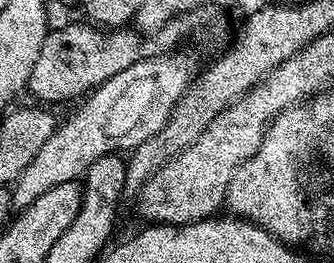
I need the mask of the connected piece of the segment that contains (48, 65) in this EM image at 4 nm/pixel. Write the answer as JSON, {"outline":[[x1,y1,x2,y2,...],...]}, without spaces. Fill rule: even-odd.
{"outline":[[87,22,79,23,53,27,42,42,42,50,38,50,38,62,34,62,34,70,30,70,28,79,27,91,32,92,36,99,33,101,52,106,48,104,60,104,75,96,83,97,103,80,126,70,135,60,141,59,141,37,135,31,108,30,102,33,101,29]]}

